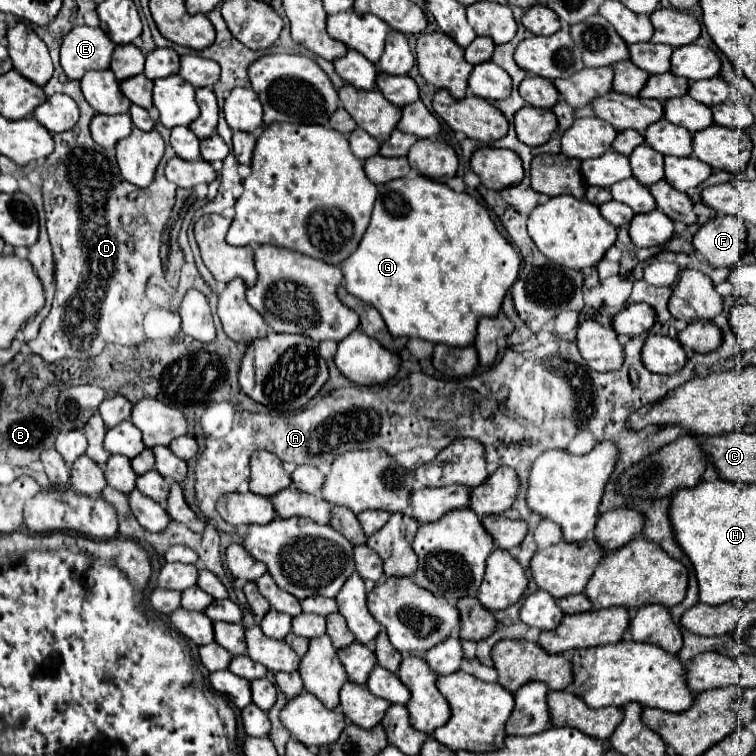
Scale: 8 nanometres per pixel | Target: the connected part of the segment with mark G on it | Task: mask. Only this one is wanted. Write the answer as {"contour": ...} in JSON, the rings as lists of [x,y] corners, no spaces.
{"contour":[[[418,176],[414,180],[392,180],[384,186],[384,192],[380,194],[380,198],[374,204],[374,212],[372,212],[372,220],[368,230],[364,232],[364,238],[360,240],[360,246],[356,248],[356,252],[352,254],[352,258],[348,258],[348,262],[344,262],[344,286],[346,290],[356,296],[362,298],[364,302],[372,304],[384,318],[388,332],[398,338],[398,336],[408,336],[408,338],[420,338],[420,340],[428,340],[432,344],[446,344],[446,346],[454,346],[454,348],[464,348],[468,344],[474,342],[476,336],[476,326],[478,326],[478,318],[482,316],[496,316],[500,312],[502,300],[506,290],[516,282],[520,270],[520,256],[518,252],[506,242],[506,238],[496,230],[488,210],[484,206],[480,206],[476,202],[476,198],[468,196],[466,192],[458,194],[454,190],[450,190],[446,184],[440,182],[432,182],[424,176]]]}

